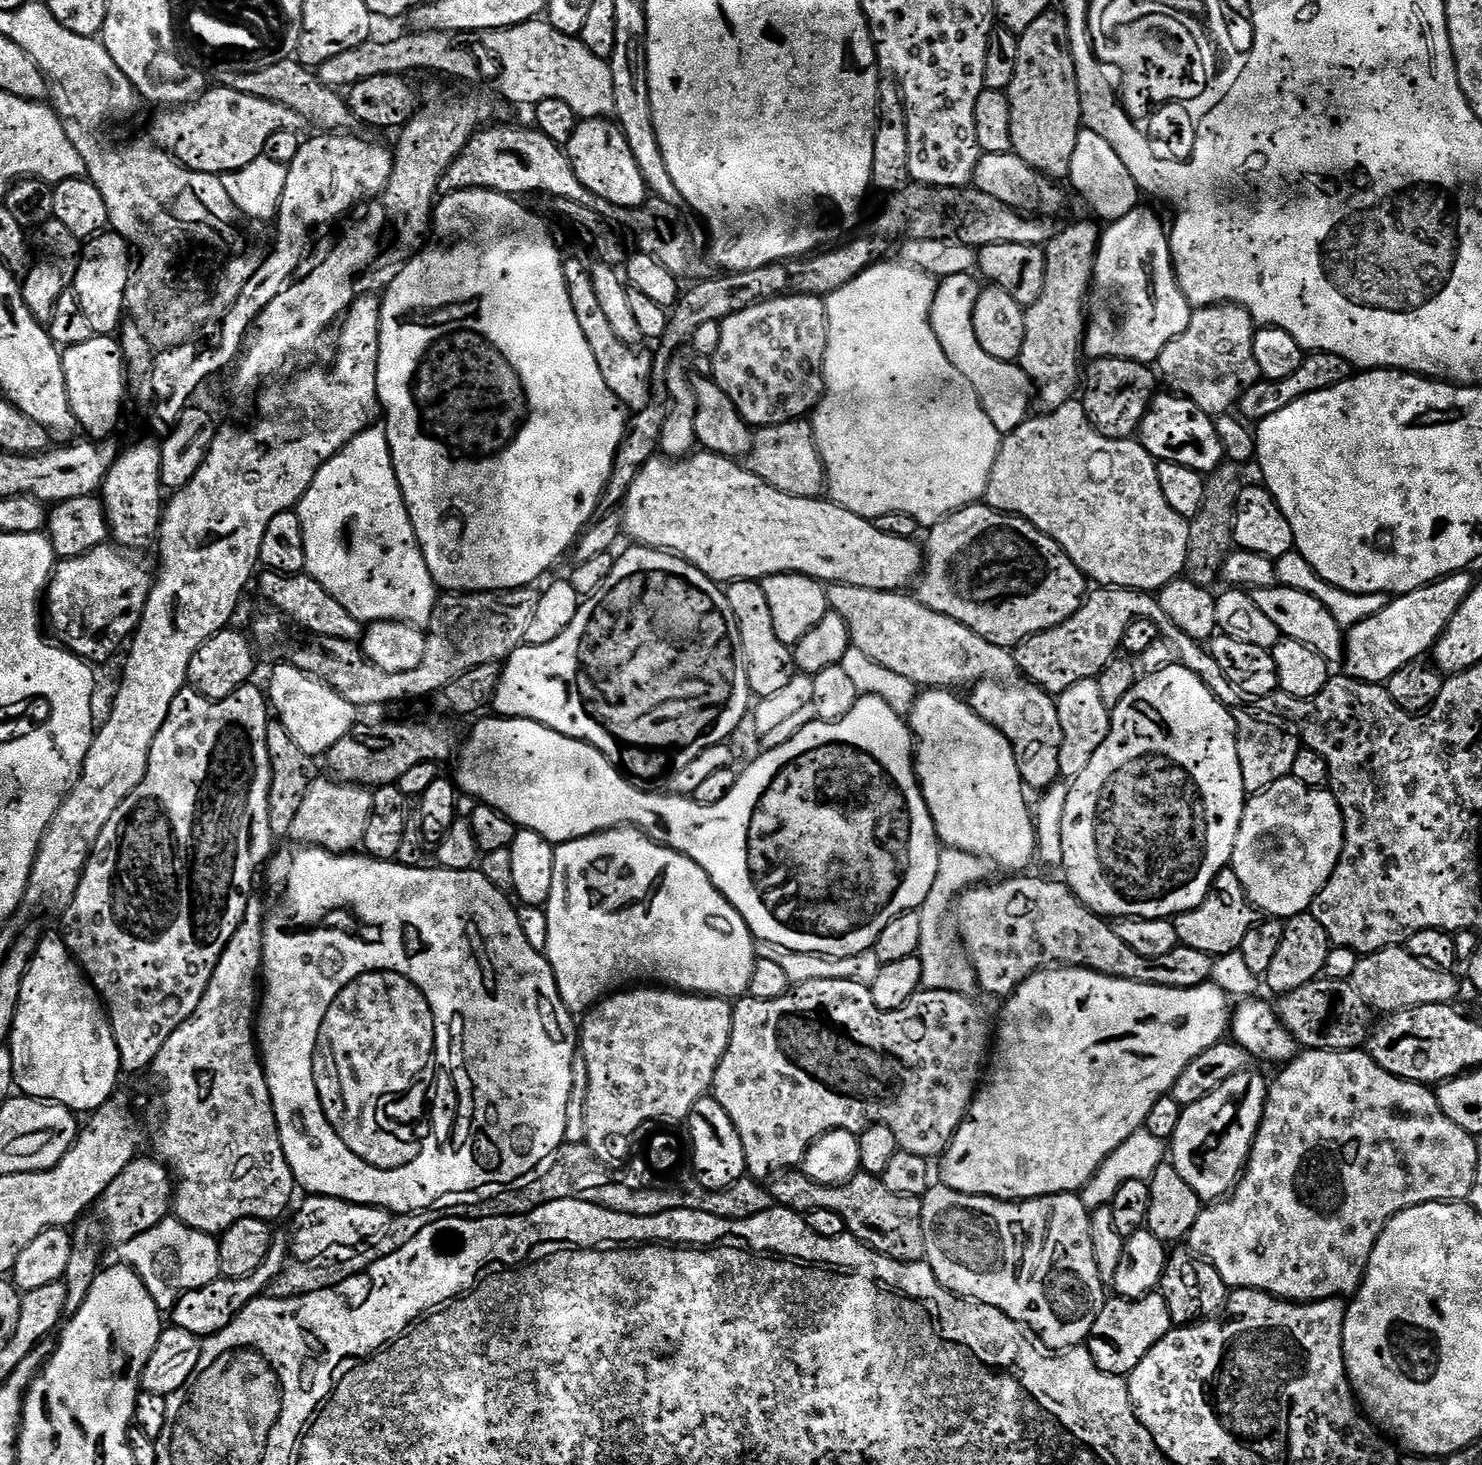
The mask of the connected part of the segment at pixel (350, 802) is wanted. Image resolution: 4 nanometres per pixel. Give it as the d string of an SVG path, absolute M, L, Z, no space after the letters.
M318 778L306 792L306 798L294 818L294 826L290 826L287 835L296 839L300 846L311 846L313 848L325 848L328 852L337 854L352 854L364 843L366 826L372 817L372 792L363 786L354 784L342 784L335 778Z

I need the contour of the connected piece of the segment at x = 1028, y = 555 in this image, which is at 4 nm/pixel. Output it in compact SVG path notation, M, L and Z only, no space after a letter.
M987 502L966 506L931 525L927 532L924 566L914 588L916 599L962 622L994 646L1012 650L1026 638L1066 622L1090 591L1082 570L1058 542L1021 516L994 510Z

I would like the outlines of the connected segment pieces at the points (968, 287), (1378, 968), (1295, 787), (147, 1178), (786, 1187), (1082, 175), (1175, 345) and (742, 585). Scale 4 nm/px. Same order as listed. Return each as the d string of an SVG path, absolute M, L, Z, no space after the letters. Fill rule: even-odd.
M972 272L954 274L939 281L932 307L932 325L938 334L942 350L946 350L946 358L950 358L958 374L962 374L962 378L966 378L966 382L974 386L974 394L978 394L982 410L986 410L986 418L994 422L999 432L1007 434L1029 419L1033 411L1032 404L1034 408L1034 389L1032 379L1026 374L1026 370L1020 368L1019 363L993 358L991 354L986 354L986 350L982 350L978 334L974 334L974 306L981 291L981 281Z
M1393 946L1361 955L1357 959L1350 982L1356 987L1358 994L1362 994L1364 1003L1369 1008L1380 1014L1391 1014L1418 1006L1452 1004L1460 992L1456 974L1447 968L1429 964L1427 960L1414 958L1414 954L1410 954L1407 947Z
M1279 780L1265 792L1247 797L1242 826L1238 826L1238 838L1234 842L1231 867L1242 882L1248 901L1268 918L1287 918L1305 915L1311 909L1314 898L1326 886L1344 845L1344 819L1331 791L1302 786L1302 782Z
M137 1158L106 1186L103 1196L98 1201L99 1215L106 1225L106 1236L116 1246L124 1245L144 1231L158 1226L169 1219L170 1209L174 1204L174 1177L169 1165L159 1159L144 1160ZM104 1215L104 1216L103 1216Z
M789 1170L773 1179L770 1184L773 1201L781 1208L801 1214L818 1210L834 1210L842 1214L844 1227L857 1240L875 1252L895 1260L924 1260L926 1256L926 1204L919 1196L894 1194L886 1190L879 1176L858 1174L849 1184L827 1188L814 1182L802 1170Z
M1081 127L1068 176L1077 194L1092 207L1091 215L1097 221L1111 222L1126 218L1126 214L1130 214L1141 203L1140 187L1134 182L1130 170L1126 170L1126 162L1122 162L1118 150L1114 150L1114 146L1110 146L1102 134L1096 134L1089 128Z
M1212 304L1209 308L1195 309L1190 326L1162 350L1158 372L1163 383L1165 380L1175 395L1185 396L1207 416L1215 418L1231 413L1242 394L1262 378L1254 358L1256 329L1252 315L1237 304Z
M735 580L733 584L727 585L728 601L730 610L734 610L734 618L738 626L738 638L740 639L740 653L746 666L746 682L749 693L753 697L763 698L770 694L778 694L778 690L786 690L793 687L794 678L798 673L796 663L792 657L792 648L783 644L774 630L774 618L770 618L770 602L766 602L766 590L759 580Z

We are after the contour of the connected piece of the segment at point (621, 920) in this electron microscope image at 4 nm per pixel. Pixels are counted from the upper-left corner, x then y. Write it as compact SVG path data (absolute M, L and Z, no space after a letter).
M612 828L609 832L599 832L593 836L583 836L565 844L555 845L554 854L554 886L550 886L550 898L546 905L548 921L550 922L549 941L546 942L544 955L548 964L554 970L554 978L558 982L558 992L565 1006L573 1014L587 1013L589 1008L599 1004L613 990L635 985L637 982L655 982L678 992L691 992L701 996L722 996L725 998L740 998L747 993L750 978L754 974L754 966L758 959L756 954L757 941L752 931L746 926L742 914L734 910L734 906L717 890L714 882L690 858L681 852L676 852L663 844L655 844L652 839L639 828Z

